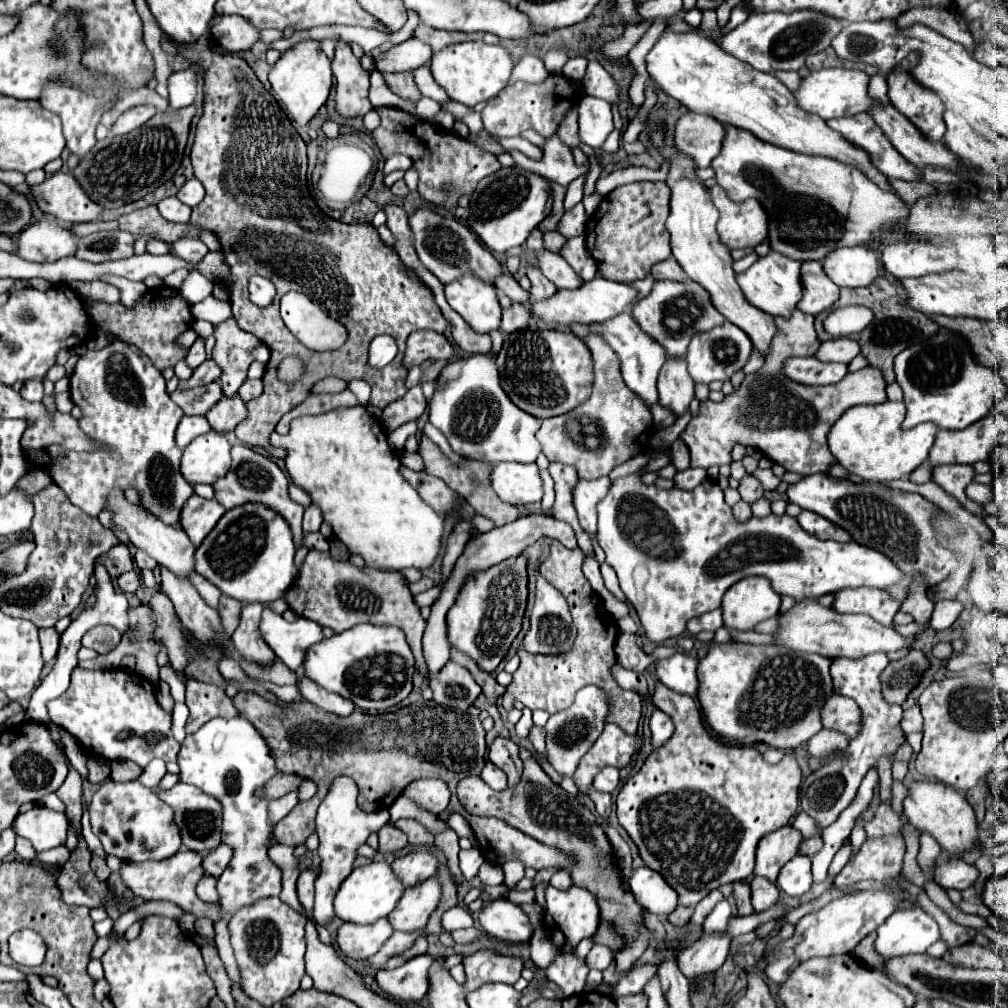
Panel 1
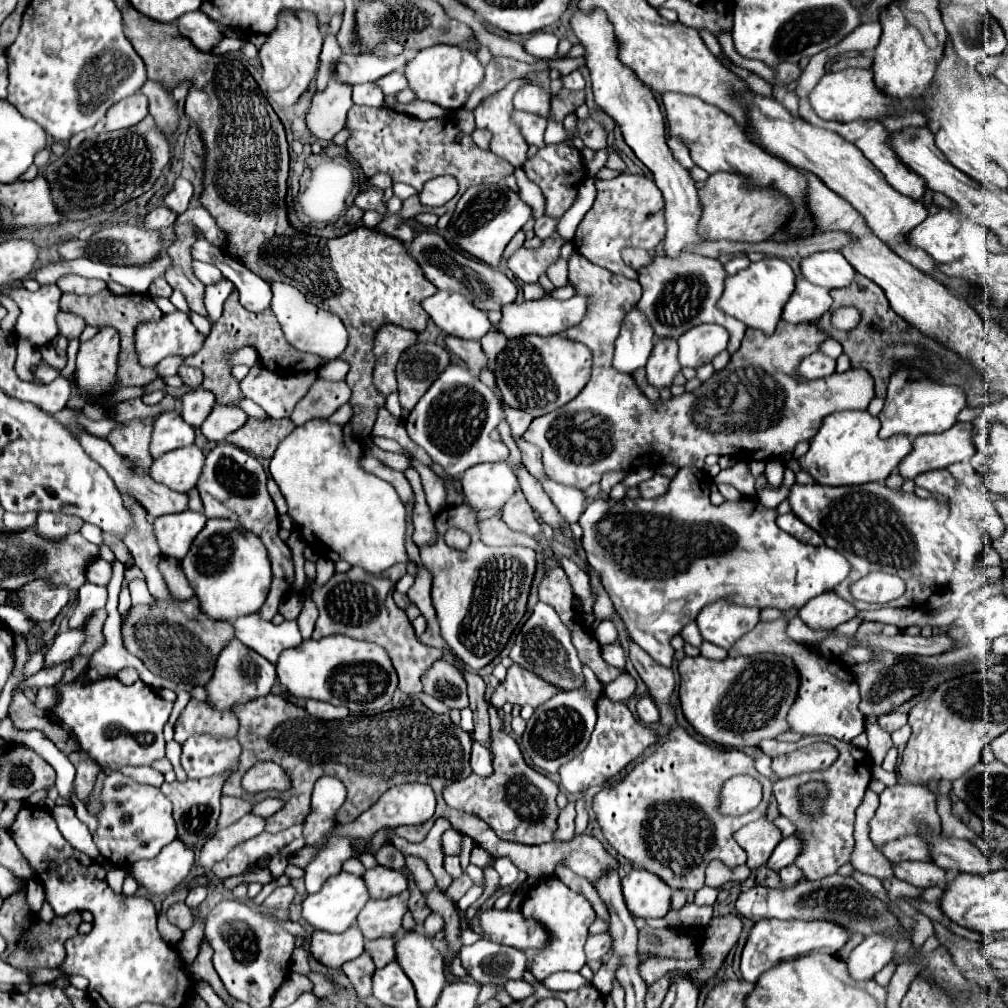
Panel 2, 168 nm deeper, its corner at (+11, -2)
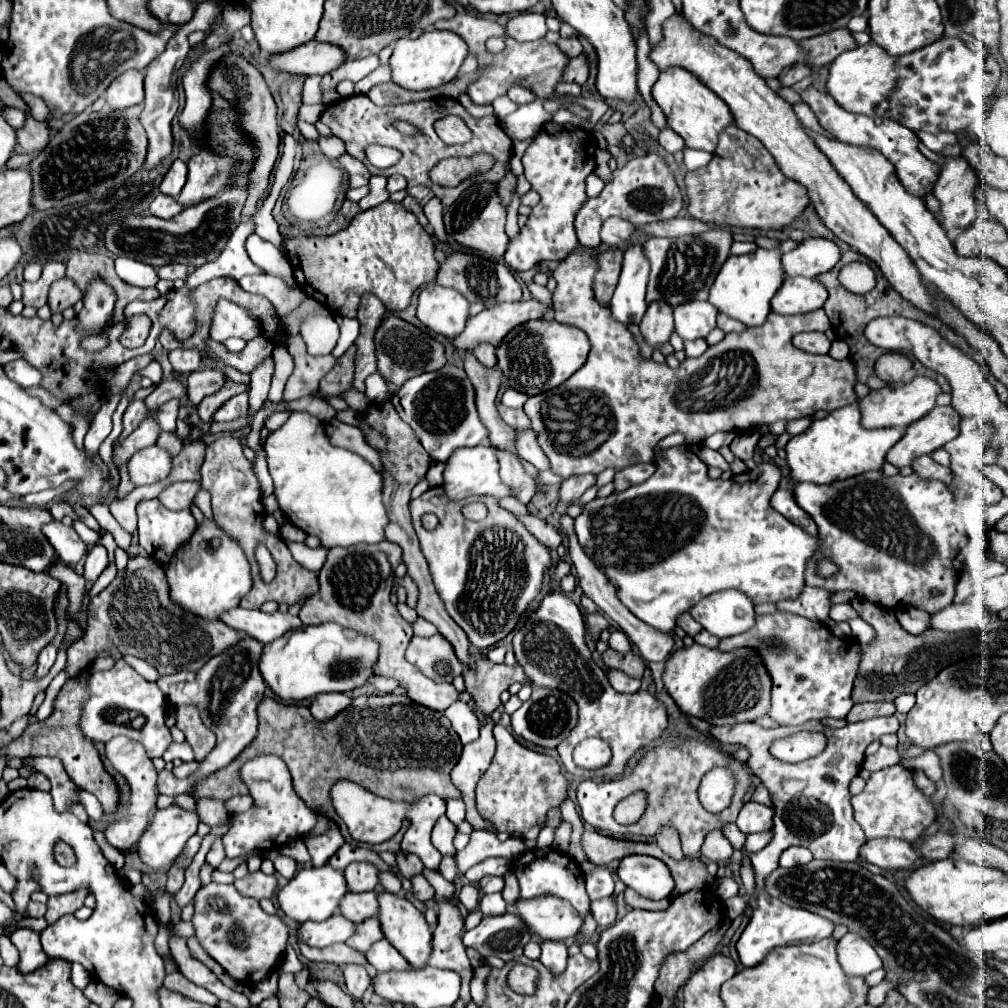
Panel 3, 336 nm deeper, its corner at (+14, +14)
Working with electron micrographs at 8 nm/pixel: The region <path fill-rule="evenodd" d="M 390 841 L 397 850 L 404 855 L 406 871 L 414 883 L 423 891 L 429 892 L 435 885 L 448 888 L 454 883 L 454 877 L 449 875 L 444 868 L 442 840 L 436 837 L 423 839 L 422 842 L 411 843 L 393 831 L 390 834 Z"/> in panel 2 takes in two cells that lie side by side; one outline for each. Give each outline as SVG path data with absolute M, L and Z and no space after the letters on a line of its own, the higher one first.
M393 831L390 834L390 839L390 844L401 851L403 855L412 854L423 858L435 877L436 885L447 889L448 886L451 886L451 883L454 883L454 877L449 875L446 872L446 868L444 868L444 858L446 855L443 853L442 840L439 837L436 837L435 840L431 840L432 837L429 837L423 839L422 842L411 843L396 835Z
M405 854L404 860L406 864L406 871L409 873L414 883L423 891L423 893L429 892L436 885L435 877L431 870L427 866L427 862L420 856L412 854Z

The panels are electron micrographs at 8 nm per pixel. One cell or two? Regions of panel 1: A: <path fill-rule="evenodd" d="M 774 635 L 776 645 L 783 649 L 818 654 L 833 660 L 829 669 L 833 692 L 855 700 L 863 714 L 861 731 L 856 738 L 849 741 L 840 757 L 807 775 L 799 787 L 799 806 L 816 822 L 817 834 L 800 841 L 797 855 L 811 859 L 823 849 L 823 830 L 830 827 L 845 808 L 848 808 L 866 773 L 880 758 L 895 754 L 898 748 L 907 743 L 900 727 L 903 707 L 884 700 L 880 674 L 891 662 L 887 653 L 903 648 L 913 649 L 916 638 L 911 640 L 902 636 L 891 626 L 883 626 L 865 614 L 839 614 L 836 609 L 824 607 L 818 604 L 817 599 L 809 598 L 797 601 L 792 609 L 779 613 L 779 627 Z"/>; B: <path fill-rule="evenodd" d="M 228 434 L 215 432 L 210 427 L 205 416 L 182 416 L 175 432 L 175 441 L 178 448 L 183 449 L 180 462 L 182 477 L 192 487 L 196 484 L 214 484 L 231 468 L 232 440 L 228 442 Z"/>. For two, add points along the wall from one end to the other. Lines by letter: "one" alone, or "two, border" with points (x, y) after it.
A: two, border (886, 653), (876, 651), (857, 658), (842, 656), (837, 657), (833, 661)
B: two, border (211, 430), (198, 435), (183, 449)

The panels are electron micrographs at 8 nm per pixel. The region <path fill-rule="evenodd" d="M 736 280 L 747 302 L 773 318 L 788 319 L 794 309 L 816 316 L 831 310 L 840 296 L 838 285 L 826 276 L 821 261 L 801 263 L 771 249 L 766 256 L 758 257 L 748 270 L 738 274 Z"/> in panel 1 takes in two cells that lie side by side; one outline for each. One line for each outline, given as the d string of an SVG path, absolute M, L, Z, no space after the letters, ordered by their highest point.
M771 250L764 257L758 257L758 260L736 276L737 283L744 293L747 302L770 314L773 318L790 317L794 309L797 309L798 302L803 298L803 287L801 282L801 262L783 256L775 250Z
M821 261L801 263L801 282L803 298L798 302L797 310L811 316L831 310L839 300L839 287L826 276Z

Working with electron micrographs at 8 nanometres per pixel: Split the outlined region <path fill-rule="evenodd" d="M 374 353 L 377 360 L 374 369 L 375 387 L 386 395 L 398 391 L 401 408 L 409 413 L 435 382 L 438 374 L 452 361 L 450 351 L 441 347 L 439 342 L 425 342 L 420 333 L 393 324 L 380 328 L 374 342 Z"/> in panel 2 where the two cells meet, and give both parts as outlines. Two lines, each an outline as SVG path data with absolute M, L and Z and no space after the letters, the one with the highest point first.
M393 324L381 327L374 342L376 366L374 369L375 387L382 394L397 391L396 367L401 356L408 348L418 344L422 335Z
M421 339L418 344L408 348L401 356L398 367L396 367L397 391L402 410L409 413L413 411L415 405L419 403L419 399L424 396L431 384L435 382L438 374L443 372L443 369L447 368L451 361L450 351L446 347L441 347L439 342L431 344L431 342L425 342L425 339Z

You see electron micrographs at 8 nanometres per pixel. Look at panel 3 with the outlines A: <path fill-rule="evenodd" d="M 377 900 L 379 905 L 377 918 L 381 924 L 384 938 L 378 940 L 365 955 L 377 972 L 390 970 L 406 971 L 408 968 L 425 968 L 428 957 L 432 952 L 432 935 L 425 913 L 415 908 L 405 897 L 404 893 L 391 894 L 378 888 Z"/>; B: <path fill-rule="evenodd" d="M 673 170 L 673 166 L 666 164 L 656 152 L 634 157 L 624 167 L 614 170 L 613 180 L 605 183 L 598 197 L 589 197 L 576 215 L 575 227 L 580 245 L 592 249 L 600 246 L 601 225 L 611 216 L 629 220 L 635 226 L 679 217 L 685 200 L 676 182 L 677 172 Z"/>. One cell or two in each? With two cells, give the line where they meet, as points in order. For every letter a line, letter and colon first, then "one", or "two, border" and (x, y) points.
A: two, border (384, 938), (405, 958), (411, 967)
B: one

